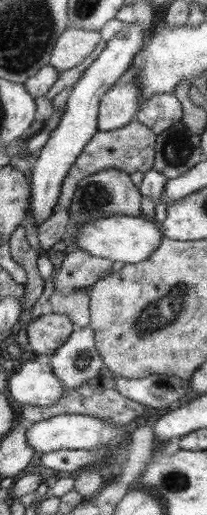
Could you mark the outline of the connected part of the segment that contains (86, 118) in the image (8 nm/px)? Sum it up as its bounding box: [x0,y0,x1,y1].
[31,22,145,227]

